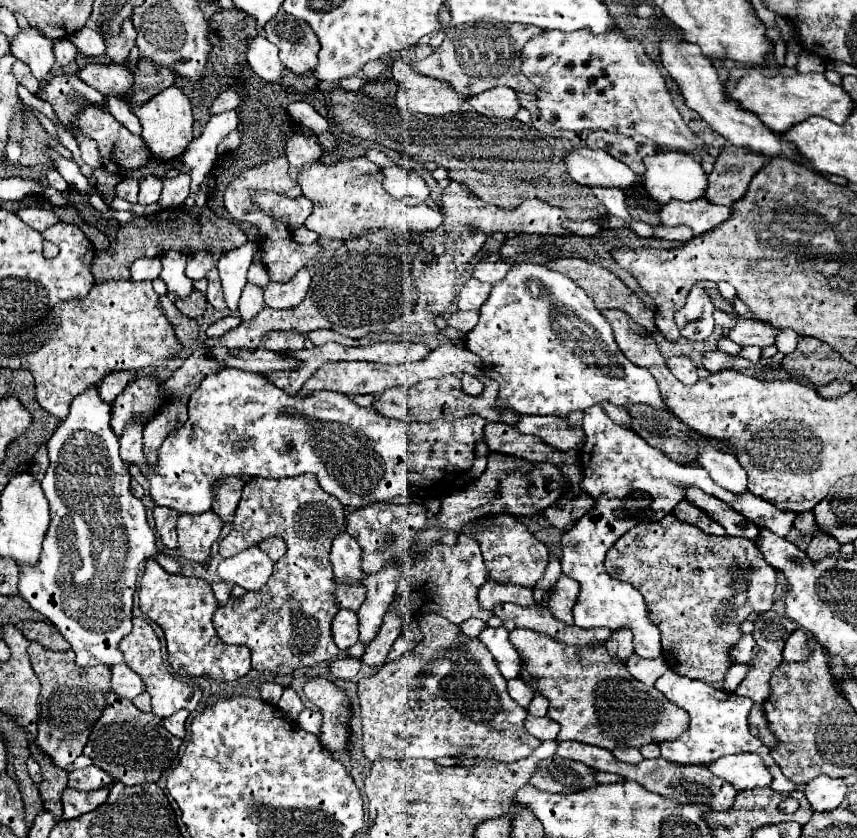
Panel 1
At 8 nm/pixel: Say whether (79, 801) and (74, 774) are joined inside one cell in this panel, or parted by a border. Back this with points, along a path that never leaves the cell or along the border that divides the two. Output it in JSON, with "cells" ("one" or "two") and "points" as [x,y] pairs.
{"cells":"two","points":[[68,787],[83,792],[92,792],[93,790],[97,790],[97,788],[102,788],[103,786],[111,786]]}

